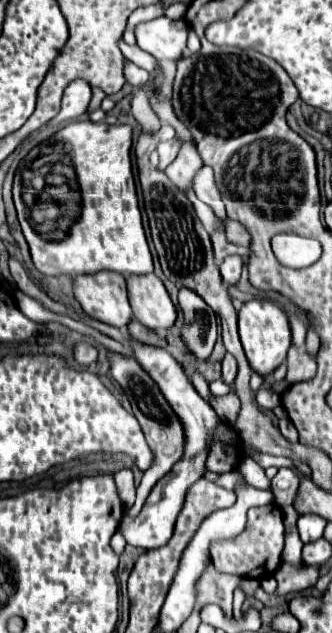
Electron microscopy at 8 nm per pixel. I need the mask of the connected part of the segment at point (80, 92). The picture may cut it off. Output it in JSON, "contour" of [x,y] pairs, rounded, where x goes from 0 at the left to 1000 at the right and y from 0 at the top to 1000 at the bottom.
{"contour":[[[235,125],[235,128],[211,131],[199,137],[199,144],[193,144],[193,153],[187,153],[187,175],[181,175],[181,182],[163,185],[151,194],[139,194],[120,207],[145,204],[145,201],[169,201],[187,191],[205,194],[205,191],[223,191],[223,188],[247,185],[259,179],[259,172],[265,172],[271,156],[277,156],[277,141],[271,141],[271,134],[259,128]]]}

